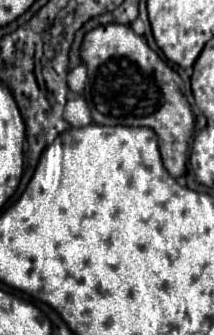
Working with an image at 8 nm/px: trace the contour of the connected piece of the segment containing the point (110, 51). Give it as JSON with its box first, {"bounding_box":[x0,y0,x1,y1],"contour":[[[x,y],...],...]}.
{"bounding_box":[81,23,195,177],"contour":[[[109,23],[89,31],[81,43],[81,61],[89,73],[83,97],[91,109],[93,121],[99,125],[155,129],[165,169],[173,177],[183,175],[195,121],[181,77],[153,49],[149,49],[147,41],[129,25]]]}

